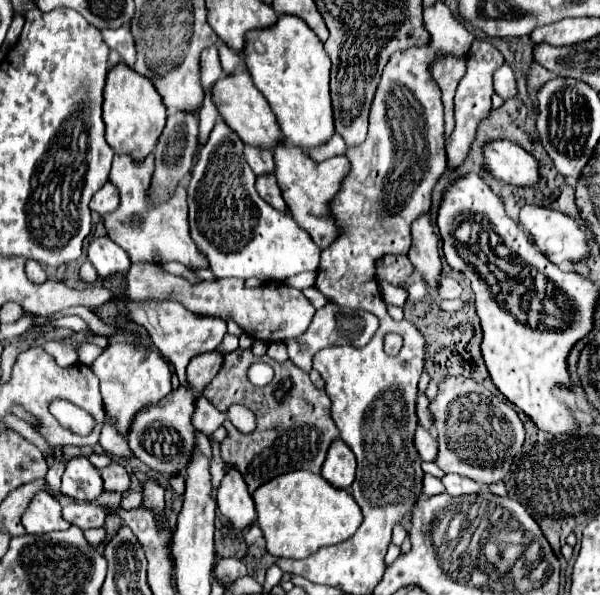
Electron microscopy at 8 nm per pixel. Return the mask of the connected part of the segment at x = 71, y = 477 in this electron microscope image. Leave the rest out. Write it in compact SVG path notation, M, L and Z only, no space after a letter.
M75 456L65 464L63 484L61 492L73 500L93 502L103 490L103 480L99 476L99 470L85 458Z

